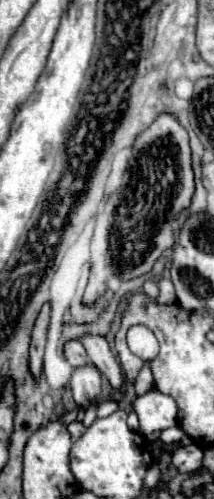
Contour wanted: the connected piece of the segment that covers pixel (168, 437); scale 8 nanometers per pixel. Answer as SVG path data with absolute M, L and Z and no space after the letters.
M178 425L166 429L166 431L160 435L160 439L162 439L164 443L168 443L168 445L176 445L176 443L180 443L182 437L184 437L184 431L182 431Z

